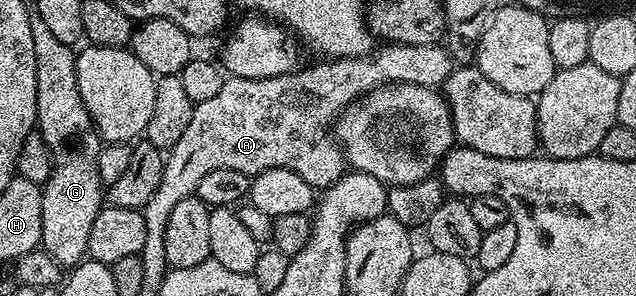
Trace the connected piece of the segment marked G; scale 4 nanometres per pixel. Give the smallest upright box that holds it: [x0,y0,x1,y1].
[30,16,106,267]

